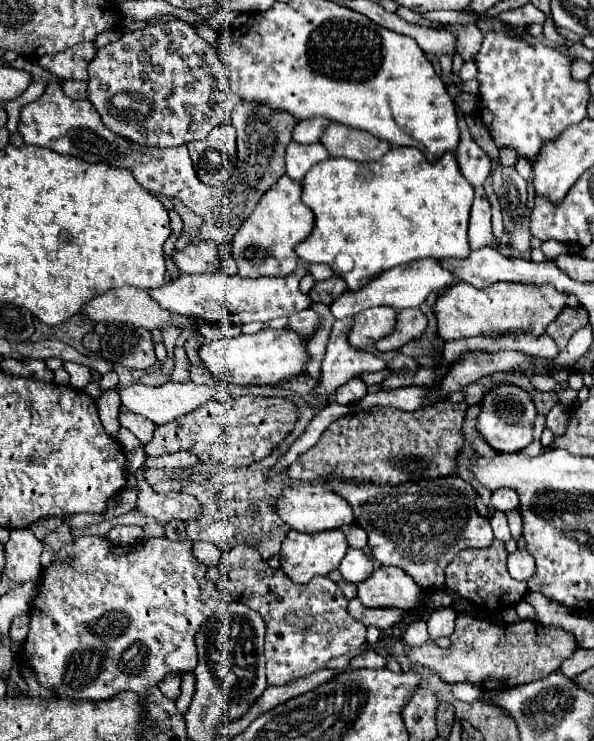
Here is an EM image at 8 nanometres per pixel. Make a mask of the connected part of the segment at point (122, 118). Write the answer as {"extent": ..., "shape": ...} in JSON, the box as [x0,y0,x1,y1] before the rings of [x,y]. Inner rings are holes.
{"extent":[89,19,237,147],"shape":[[[179,19],[123,33],[119,41],[101,47],[97,57],[89,63],[89,101],[113,133],[131,139],[133,143],[151,147],[177,147],[191,141],[201,141],[213,127],[229,121],[237,101],[233,95],[229,95],[225,63],[221,63],[215,53],[215,47],[203,41],[193,25]]]}

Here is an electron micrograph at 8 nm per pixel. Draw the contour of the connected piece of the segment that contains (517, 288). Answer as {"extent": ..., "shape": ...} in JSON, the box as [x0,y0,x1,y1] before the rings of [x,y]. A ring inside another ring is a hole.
{"extent":[431,283,567,339],"shape":[[[457,283],[445,291],[431,307],[439,325],[439,339],[463,339],[475,335],[501,335],[529,331],[543,335],[545,327],[557,319],[567,305],[567,293],[551,285],[525,285],[525,283],[495,283],[493,287],[475,289],[467,283]]]}

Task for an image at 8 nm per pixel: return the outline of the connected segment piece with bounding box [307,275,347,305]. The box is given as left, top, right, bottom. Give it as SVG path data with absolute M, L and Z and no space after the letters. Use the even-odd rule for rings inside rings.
M333 275L331 279L317 281L307 295L311 297L311 301L329 305L329 303L331 303L333 299L337 299L345 289L347 289L347 287L345 287L345 281L343 281L341 277L337 277L337 275Z

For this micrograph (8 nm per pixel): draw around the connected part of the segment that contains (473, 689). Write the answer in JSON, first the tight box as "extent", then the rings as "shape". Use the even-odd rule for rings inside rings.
{"extent":[451,683,481,703],"shape":[[[457,683],[457,685],[451,687],[451,691],[453,691],[453,695],[457,699],[467,701],[467,703],[473,703],[473,701],[481,699],[481,687],[477,687],[477,685],[461,685],[461,683]]]}

